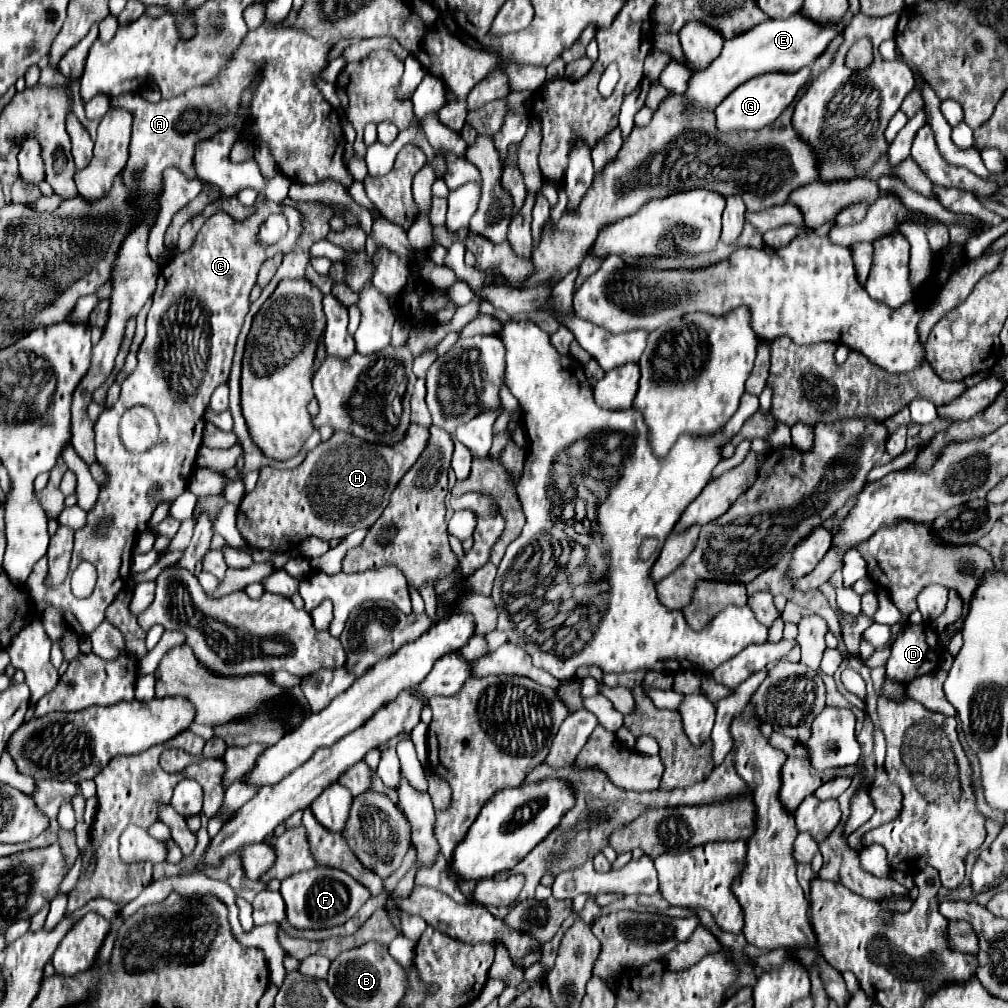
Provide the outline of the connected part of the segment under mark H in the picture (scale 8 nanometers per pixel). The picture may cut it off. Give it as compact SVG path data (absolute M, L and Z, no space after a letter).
M411 425L405 439L395 447L377 447L367 441L361 441L345 431L335 431L329 441L319 443L313 451L307 453L305 461L295 469L275 469L263 467L257 487L247 493L239 505L237 527L253 549L267 549L271 553L287 553L305 537L319 537L319 539L339 539L343 535L353 533L355 529L369 529L383 509L389 503L389 497L401 477L415 465L423 449L429 441L429 427Z

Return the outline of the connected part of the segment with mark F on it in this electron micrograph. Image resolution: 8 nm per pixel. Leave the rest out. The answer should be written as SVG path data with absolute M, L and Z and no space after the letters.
M317 865L315 869L301 871L283 879L281 895L285 899L287 919L291 925L295 925L297 929L321 929L343 925L361 909L371 893L345 871Z

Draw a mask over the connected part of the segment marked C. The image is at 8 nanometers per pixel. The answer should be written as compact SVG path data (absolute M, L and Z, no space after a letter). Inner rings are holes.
M263 199L263 201L257 201L257 203L255 203L255 213L253 213L253 215L249 215L247 219L241 219L241 221L235 221L235 219L233 219L231 215L227 215L227 213L219 211L219 213L211 215L211 217L209 217L209 219L205 221L205 225L203 225L203 227L201 227L201 231L197 233L197 237L195 237L195 241L193 241L191 249L189 249L187 253L181 253L179 257L173 257L173 259L171 259L171 261L169 261L169 263L167 263L167 265L165 265L165 267L161 269L161 273L159 273L159 283L157 283L157 291L153 293L153 305L151 305L151 311L149 311L149 315L147 315L147 335L145 335L145 339L143 339L143 343L141 343L141 349L139 349L139 355L137 355L137 357L139 357L139 365L137 365L137 369L135 369L135 371L133 371L133 373L131 373L131 375L129 375L129 377L127 377L127 379L123 381L123 385L121 385L121 397L119 397L119 401L117 401L117 403L115 403L113 407L105 409L105 411L103 411L103 413L99 415L99 419L95 421L95 443L97 443L97 461L101 463L101 467L103 467L103 471L105 471L105 475L107 475L107 483L103 483L103 485L101 485L101 489L99 489L99 497L97 497L97 503L95 503L95 505L93 505L93 509L91 509L91 511L87 513L87 523L85 523L85 527L81 527L81 529L77 529L77 531L75 531L75 547L73 547L73 557L71 557L71 571L75 571L75 569L77 569L77 565L79 565L81 561L89 561L89 563L93 563L93 565L95 565L95 569L97 569L97 585L95 585L93 593L91 593L91 595L89 595L87 599L77 599L77 597L73 597L73 593L71 593L71 587L69 587L69 579L67 579L67 581L65 581L63 585L59 585L59 587L47 587L47 585L45 585L45 577L47 577L47 555L45 555L45 557L41 557L41 559L39 559L39 561L35 563L35 567L33 567L31 575L29 575L29 579L27 579L27 581L25 581L25 585L23 585L23 587L25 587L25 591L27 591L27 595L29 595L29 599L31 599L33 603L47 603L47 605L51 605L51 607L57 607L57 609L61 609L61 611L63 611L63 615L65 615L65 621L67 621L67 627L69 627L69 629L71 629L73 633L77 633L77 635L89 635L89 633L91 633L91 631L93 631L93 629L95 629L95 627L97 627L97 625L99 625L99 623L101 623L101 621L105 619L105 609L107 609L107 605L109 605L109 603L113 601L113 597L115 597L115 595L119 593L119 589L121 589L121 587L125 585L125 581L127 581L127 577L129 577L129 573L131 573L131 569L129 569L129 567L131 567L131 553L129 553L129 551L131 551L131 547L133 547L133 539L135 539L135 535L139 533L139 529L141 529L141 527L143 527L143 525L145 525L145 523L147 523L147 521L151 519L151 513L153 513L153 509L155 509L155 505L153 505L153 503L151 503L151 499L149 499L149 489L151 489L151 487L153 487L155 483L159 483L159 487L161 487L161 499L175 499L175 497L179 497L179 495L183 493L183 487L185 487L185 485L189 483L187 479L191 477L191 473L193 473L193 469L195 469L195 465L193 465L193 463L195 463L195 455L197 455L197 449L199 449L199 445L201 445L201 435L203 435L203 427L205 427L205 419L203 419L203 413L205 413L205 405L209 403L209 397L211 397L211 393L213 393L213 391L215 391L215 389L217 389L217 387L219 387L221 383L227 383L227 377L229 377L229 371L231 371L231 361L233 361L233 351L235 351L235 343L237 343L237 337L239 337L239 331L241 331L241 327L243 327L243 319L245 319L245 315L247 315L247 311L249 311L249 293L251 293L251 289L253 289L253 285L255 285L255 277L257 277L257 271L259 271L259 267L261 267L261 261L269 259L269 257L273 257L273 255L277 255L277 253L288 254L293 251L293 249L296 246L297 240L299 239L299 237L301 237L301 233L303 233L303 219L301 219L301 215L303 215L303 213L301 213L299 209L295 209L295 207L283 207L283 205L273 203L273 201L269 201L269 199ZM277 211L285 213L285 217L287 217L287 221L289 221L289 233L287 233L287 237L285 237L283 241L279 241L279 243L275 243L275 245L263 245L263 243L259 243L259 241L255 239L255 233L257 233L257 229L259 229L259 225L261 225L261 221L263 221L263 219L265 219L267 215L271 215L271 213L277 213ZM161 327L171 327L171 333L191 333L191 355L189 355L189 349L185 349L185 353L183 353L183 351L177 351L177 343L173 341L173 365L171 365L169 361L165 361L165 359L163 359L163 351L161 351L161 345L163 345L163 337L161 337ZM135 405L143 405L143 407L149 407L149 409L151 409L151 411L155 413L155 417L157 417L157 423L159 423L159 441L157 441L157 443L155 443L155 445L153 445L153 447L151 447L149 451L145 451L145 453L131 453L131 451L127 451L127 447L125 447L125 445L123 445L123 443L119 441L119 421L121 421L123 413L125 413L127 409L135 407ZM105 515L113 515L113 517L115 517L115 523L113 523L113 529L109 531L107 539L103 539L103 541L101 541L101 539L95 539L95 537L93 537L93 527L95 527L97 519L99 519L99 517L105 517Z

